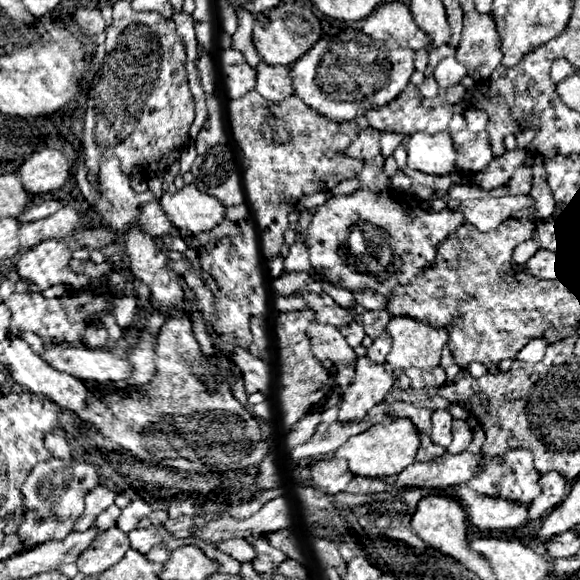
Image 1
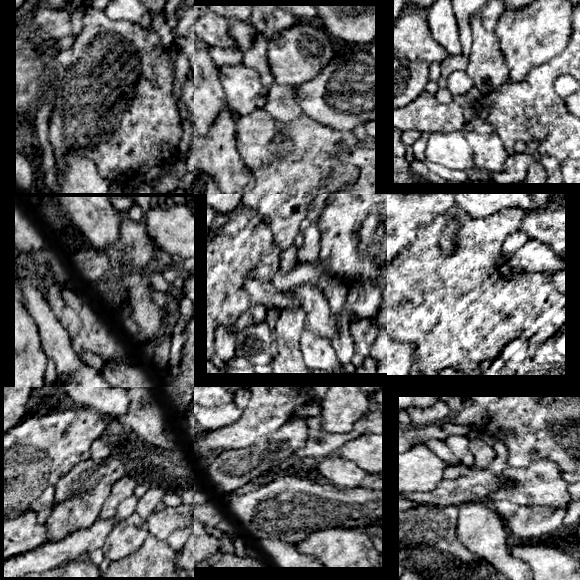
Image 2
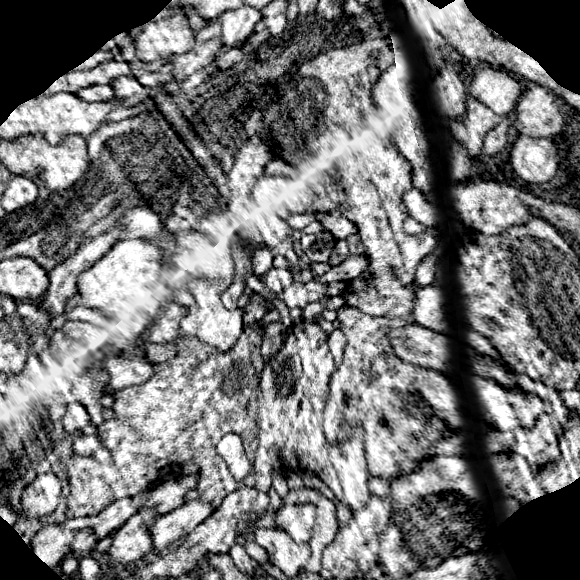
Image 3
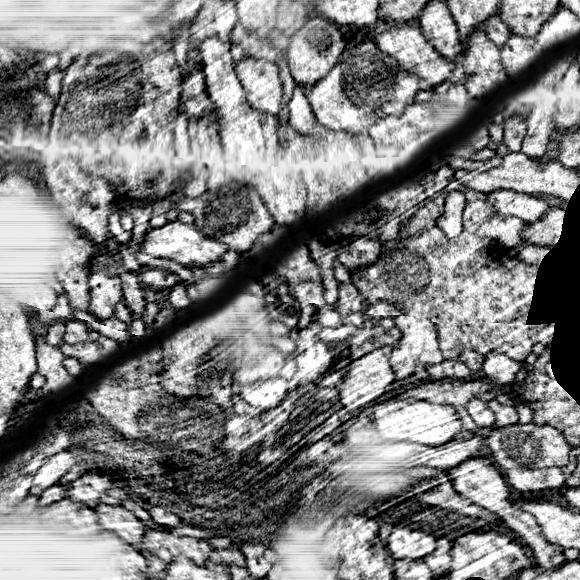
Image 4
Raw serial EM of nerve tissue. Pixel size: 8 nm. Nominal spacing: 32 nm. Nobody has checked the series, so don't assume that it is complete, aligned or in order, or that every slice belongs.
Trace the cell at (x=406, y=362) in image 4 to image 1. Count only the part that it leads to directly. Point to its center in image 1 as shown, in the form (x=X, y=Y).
(x=415, y=344)

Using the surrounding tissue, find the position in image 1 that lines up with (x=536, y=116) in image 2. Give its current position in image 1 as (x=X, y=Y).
(x=528, y=105)

